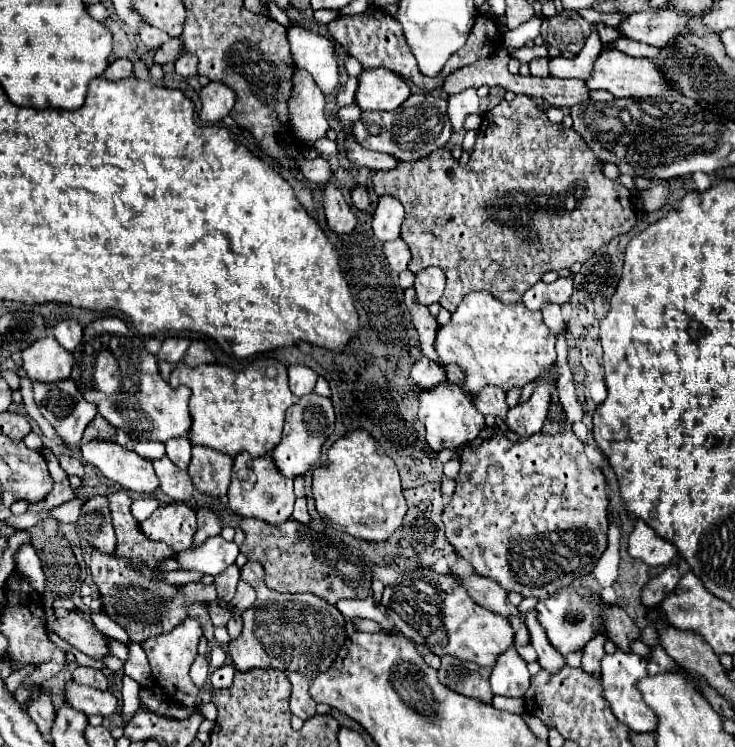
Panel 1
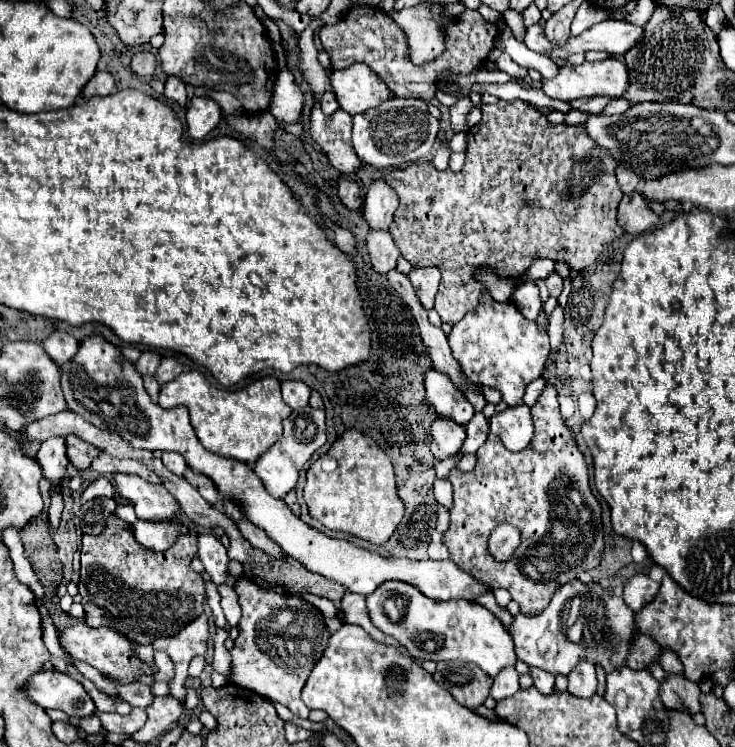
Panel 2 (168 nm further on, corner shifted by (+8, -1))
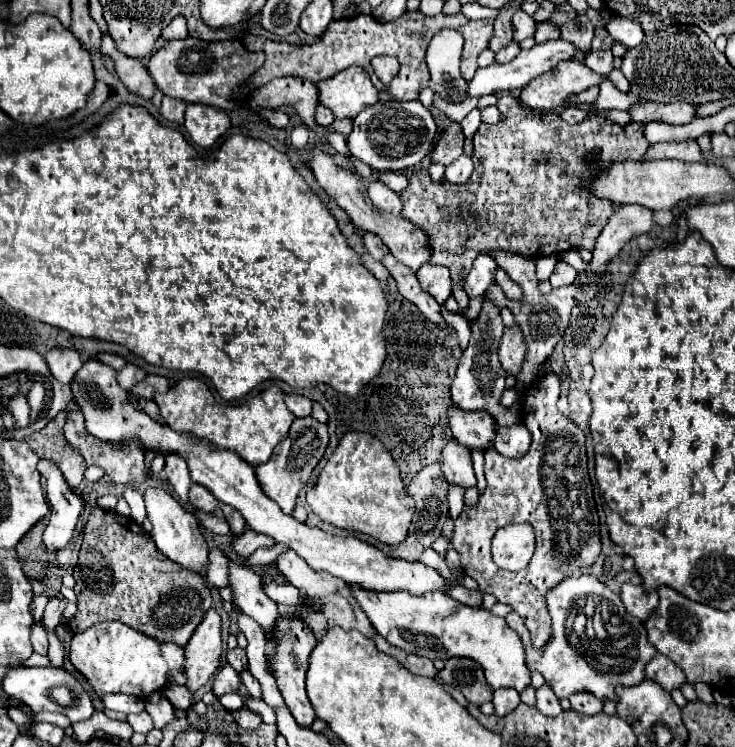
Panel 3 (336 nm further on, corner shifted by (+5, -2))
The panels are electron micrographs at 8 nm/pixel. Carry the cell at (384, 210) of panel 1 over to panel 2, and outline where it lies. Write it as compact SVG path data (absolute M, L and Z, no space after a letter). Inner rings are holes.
M384 179L370 183L364 199L364 213L370 229L386 231L392 223L392 215L398 207L398 195Z

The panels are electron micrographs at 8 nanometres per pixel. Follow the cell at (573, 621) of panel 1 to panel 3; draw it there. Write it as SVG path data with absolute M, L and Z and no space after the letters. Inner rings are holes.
M591 574L569 576L549 592L547 606L553 618L553 630L543 648L531 644L531 634L517 612L507 614L505 622L523 640L527 668L539 672L559 698L569 698L573 692L589 690L601 700L611 698L615 702L617 684L633 686L645 678L645 664L657 650L649 644L643 622L629 614L621 598L599 578Z

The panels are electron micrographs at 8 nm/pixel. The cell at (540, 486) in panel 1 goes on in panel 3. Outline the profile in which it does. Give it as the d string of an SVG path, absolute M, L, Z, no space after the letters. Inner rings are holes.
M549 372L545 378L541 378L537 384L531 386L527 396L523 398L521 412L523 412L523 422L533 434L531 448L525 456L521 458L507 458L499 454L493 446L485 450L485 478L487 478L487 488L479 494L479 504L477 506L465 506L463 512L455 520L453 528L453 538L451 538L451 548L455 548L461 556L461 566L463 572L471 578L477 580L481 592L493 594L499 602L513 606L513 610L523 618L525 626L531 632L531 640L535 648L541 648L545 640L549 640L551 632L551 616L545 606L545 596L551 588L555 588L559 582L569 578L575 570L591 566L599 554L601 554L601 534L599 534L599 514L595 508L593 500L593 486L589 480L587 472L587 454L585 454L585 434L579 430L575 422L565 418L557 410L557 400L559 400L559 378ZM513 522L527 522L535 528L535 554L529 562L527 568L519 572L509 572L501 570L495 566L491 560L491 538L497 532L497 528L503 528Z

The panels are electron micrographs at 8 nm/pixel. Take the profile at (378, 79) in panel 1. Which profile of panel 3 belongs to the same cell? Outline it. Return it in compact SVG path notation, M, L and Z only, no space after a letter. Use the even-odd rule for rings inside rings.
M353 66L329 80L317 82L319 102L333 110L335 118L355 118L361 110L379 102L379 90L367 72Z

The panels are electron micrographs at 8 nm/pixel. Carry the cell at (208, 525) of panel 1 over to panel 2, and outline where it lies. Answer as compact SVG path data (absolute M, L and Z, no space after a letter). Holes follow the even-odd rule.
M110 515L102 535L82 537L78 593L82 595L86 625L114 627L138 645L176 635L202 615L206 599L206 583L190 567L196 551L196 533L182 533L174 547L162 553L150 551L134 539L130 523Z

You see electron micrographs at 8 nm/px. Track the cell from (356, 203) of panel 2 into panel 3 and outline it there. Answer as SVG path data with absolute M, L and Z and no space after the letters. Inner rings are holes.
M315 150L313 152L313 158L309 160L311 164L311 170L319 182L319 186L347 212L347 216L351 218L351 222L355 224L355 228L363 230L363 232L375 232L391 250L391 254L405 266L409 266L411 270L419 270L421 264L425 264L429 260L429 244L427 244L427 236L417 228L413 226L409 220L401 218L401 216L389 216L389 214L383 214L379 212L377 208L373 208L373 204L369 202L369 196L367 196L367 186L365 182L351 170L343 170L339 168L331 156L323 154L321 150Z

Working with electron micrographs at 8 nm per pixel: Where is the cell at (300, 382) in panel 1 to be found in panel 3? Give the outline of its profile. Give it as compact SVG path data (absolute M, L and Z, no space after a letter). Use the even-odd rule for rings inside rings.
M295 392L285 396L285 404L295 416L309 416L311 414L311 406L313 406L313 402L307 396L295 394Z

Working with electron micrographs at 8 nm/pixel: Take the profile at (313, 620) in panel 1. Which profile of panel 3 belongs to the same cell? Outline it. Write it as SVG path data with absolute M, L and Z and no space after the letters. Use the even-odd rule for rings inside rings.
M293 614L279 616L279 620L271 628L271 632L269 634L265 632L265 636L273 636L273 642L275 642L275 652L273 652L273 656L267 656L267 662L277 680L279 692L283 694L283 700L285 700L289 712L293 714L293 718L297 720L297 724L309 728L315 720L315 712L313 712L313 706L305 692L305 674L309 668L309 656L311 656L313 648L317 646L317 638L315 638L313 630L307 626L307 622Z

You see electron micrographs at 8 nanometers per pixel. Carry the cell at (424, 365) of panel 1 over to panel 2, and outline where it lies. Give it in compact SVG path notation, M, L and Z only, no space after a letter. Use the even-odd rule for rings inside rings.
M430 370L424 377L424 385L426 397L434 405L438 415L446 415L448 419L454 419L454 423L458 425L466 425L474 417L474 407L454 387L454 383L450 383L448 375Z

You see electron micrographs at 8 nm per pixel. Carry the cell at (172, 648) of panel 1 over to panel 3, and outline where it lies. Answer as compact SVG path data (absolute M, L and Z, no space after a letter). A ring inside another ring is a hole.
M215 610L205 614L205 620L195 628L191 640L185 644L183 672L187 676L185 686L189 692L197 692L217 672L223 642L221 642L221 618Z

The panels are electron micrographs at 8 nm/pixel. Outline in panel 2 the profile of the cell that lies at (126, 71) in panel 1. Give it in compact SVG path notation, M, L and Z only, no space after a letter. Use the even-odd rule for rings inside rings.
M98 71L82 89L82 97L102 97L102 95L112 95L114 91L116 91L114 77L106 71Z

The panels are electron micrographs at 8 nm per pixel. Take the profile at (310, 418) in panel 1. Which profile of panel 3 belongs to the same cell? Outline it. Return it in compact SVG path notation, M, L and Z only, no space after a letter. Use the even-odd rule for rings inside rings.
M311 416L295 418L295 422L291 424L287 440L279 442L275 446L273 456L269 458L269 462L265 462L265 464L255 468L255 474L257 474L257 480L259 480L261 488L263 488L263 492L271 500L275 500L281 506L283 512L287 512L287 514L293 512L297 494L309 482L309 474L317 466L317 462L321 460L327 444L329 444L327 424L321 424L315 418L311 418Z

